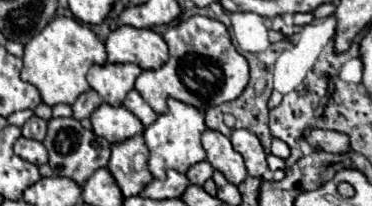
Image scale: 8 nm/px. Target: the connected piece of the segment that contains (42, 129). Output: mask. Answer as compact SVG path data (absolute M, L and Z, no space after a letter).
M31 116L25 124L23 124L23 136L25 138L33 138L33 140L45 140L47 136L47 120L39 118L39 116Z

